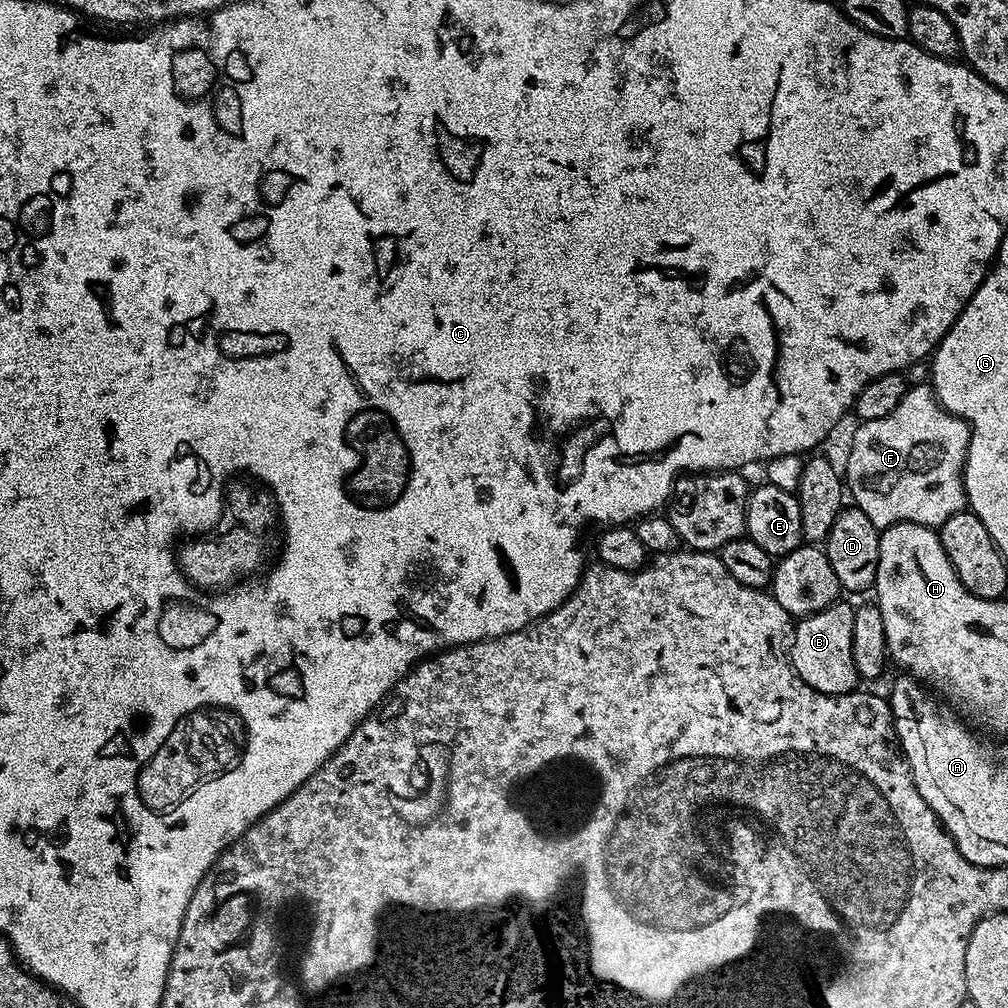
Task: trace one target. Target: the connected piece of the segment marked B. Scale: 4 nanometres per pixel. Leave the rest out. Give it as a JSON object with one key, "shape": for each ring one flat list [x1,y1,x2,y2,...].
{"shape":[[837,602,813,616,803,617,792,632,792,649,786,655,793,670,814,690,822,694,837,696,853,691,857,687,858,675,854,664,854,620,856,608]]}

